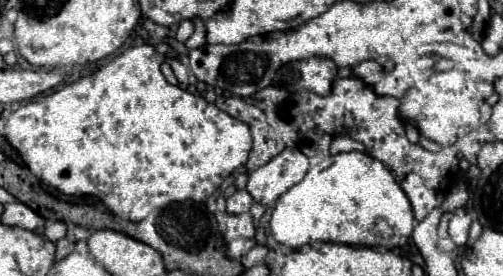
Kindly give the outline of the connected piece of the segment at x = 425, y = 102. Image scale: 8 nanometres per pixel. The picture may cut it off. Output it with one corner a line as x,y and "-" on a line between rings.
458,69
436,71
430,79
430,85
422,89
408,89
400,105
398,117
402,121
412,121
420,135
436,141
440,145
454,145
458,137
472,133
480,125
480,103
476,99
476,81
464,75

